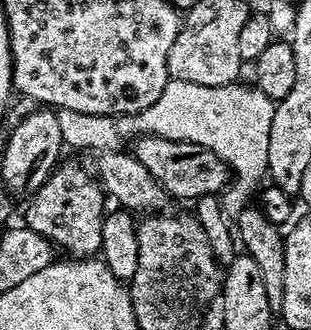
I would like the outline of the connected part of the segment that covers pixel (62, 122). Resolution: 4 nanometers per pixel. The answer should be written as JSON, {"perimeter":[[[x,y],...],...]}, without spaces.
{"perimeter":[[[169,79],[163,94],[147,110],[137,112],[134,116],[100,116],[99,114],[83,114],[76,110],[63,109],[57,112],[59,126],[63,133],[63,142],[70,149],[93,148],[97,152],[116,152],[121,144],[132,141],[138,136],[162,136],[172,140],[186,140],[195,142],[223,158],[223,162],[229,168],[230,179],[224,192],[220,193],[221,208],[229,215],[236,218],[250,203],[249,191],[266,179],[269,167],[267,166],[267,146],[271,143],[271,118],[275,118],[275,102],[267,98],[257,87],[248,83],[234,82],[223,86],[195,86],[195,82],[183,82],[182,80]]]}

